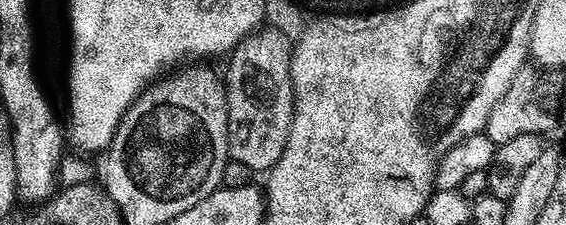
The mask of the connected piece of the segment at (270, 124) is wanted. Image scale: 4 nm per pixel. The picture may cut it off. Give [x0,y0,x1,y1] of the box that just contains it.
[223,28,294,172]

